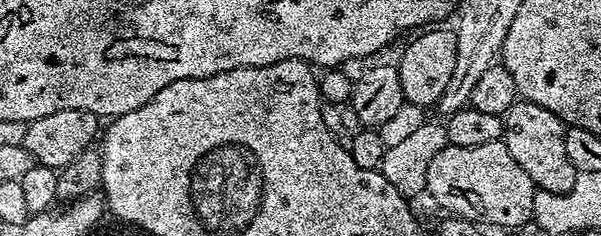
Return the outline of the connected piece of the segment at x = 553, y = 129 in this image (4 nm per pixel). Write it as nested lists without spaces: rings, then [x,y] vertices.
[[[517,99],[503,115],[504,136],[502,138],[506,151],[510,151],[510,159],[536,184],[542,193],[565,193],[572,189],[577,171],[566,155],[565,124],[554,115],[554,111],[546,111],[546,107],[538,107],[538,103],[530,103]]]

